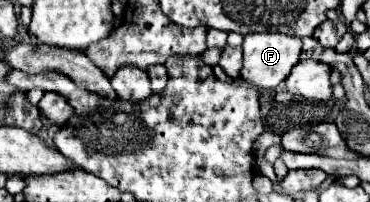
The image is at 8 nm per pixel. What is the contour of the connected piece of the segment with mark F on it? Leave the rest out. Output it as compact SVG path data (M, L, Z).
M249 32L243 38L243 68L241 78L251 82L255 88L277 88L291 72L291 68L299 62L301 54L301 40L275 34L275 32Z

